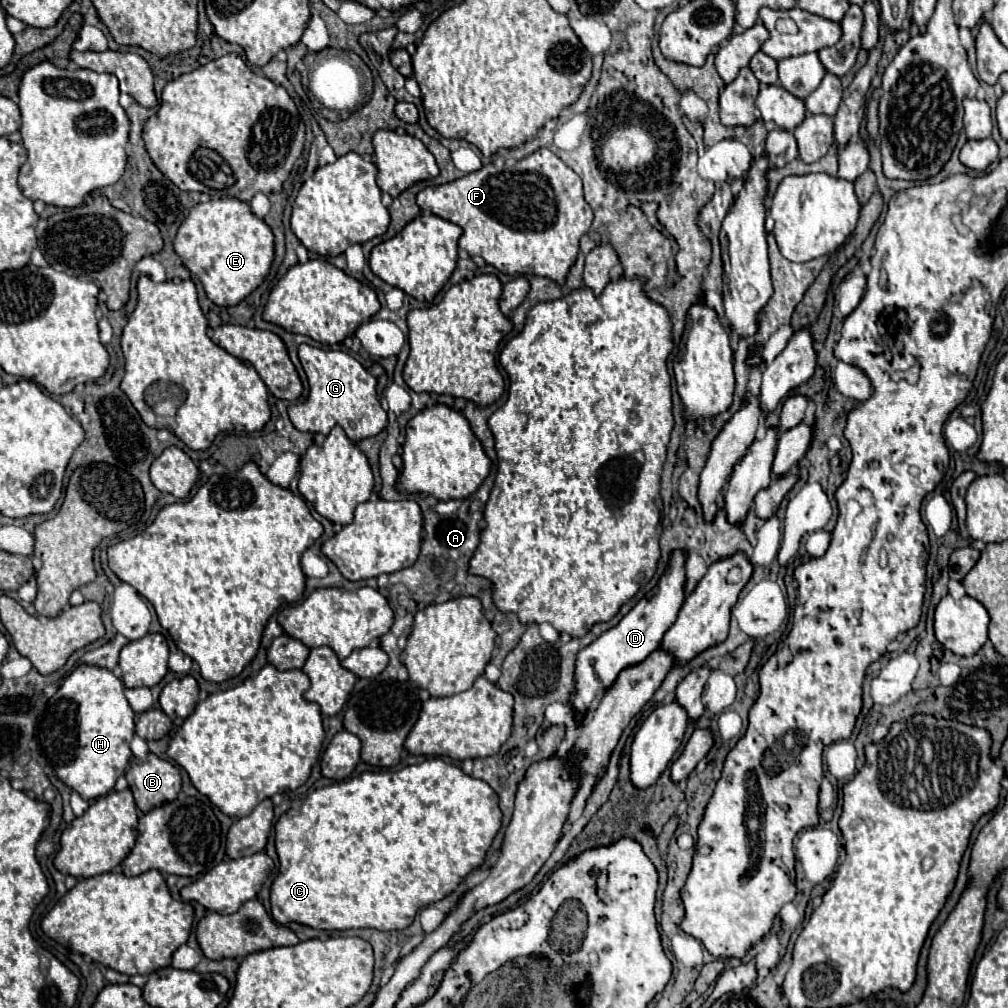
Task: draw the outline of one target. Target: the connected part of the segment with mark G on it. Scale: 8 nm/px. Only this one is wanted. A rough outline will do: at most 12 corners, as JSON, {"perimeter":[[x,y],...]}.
{"perimeter":[[300,346],[312,388],[288,408],[298,430],[386,428],[376,378],[340,350]]}

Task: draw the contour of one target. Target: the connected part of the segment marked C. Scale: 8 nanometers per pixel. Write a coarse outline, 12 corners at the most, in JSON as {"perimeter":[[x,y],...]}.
{"perimeter":[[442,758],[276,822],[278,924],[404,930],[500,830]]}

